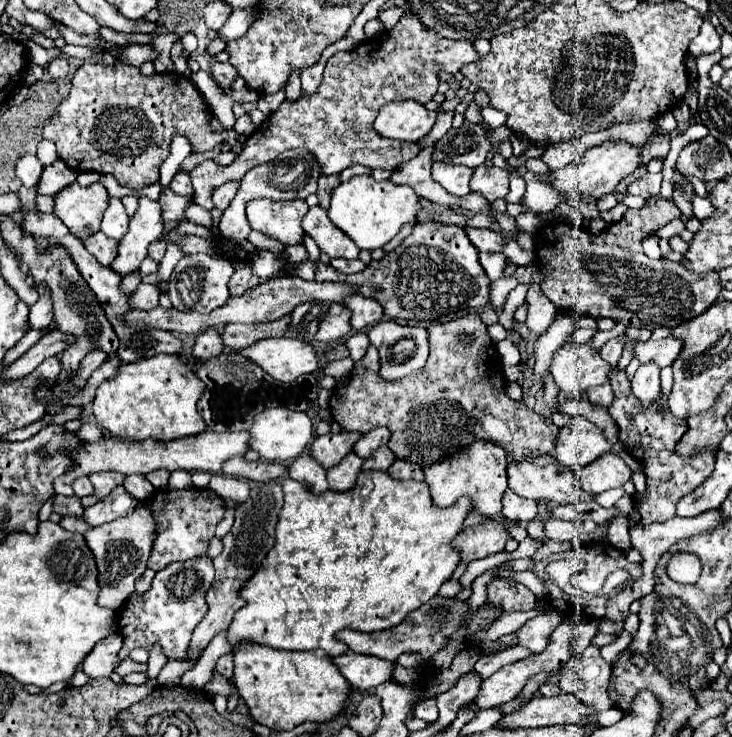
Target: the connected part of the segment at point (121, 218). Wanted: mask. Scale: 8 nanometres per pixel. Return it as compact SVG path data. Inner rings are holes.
M110 199L108 203L108 209L104 211L104 219L102 219L102 231L104 235L112 237L112 239L122 239L128 231L128 215L124 213L124 205L120 199Z

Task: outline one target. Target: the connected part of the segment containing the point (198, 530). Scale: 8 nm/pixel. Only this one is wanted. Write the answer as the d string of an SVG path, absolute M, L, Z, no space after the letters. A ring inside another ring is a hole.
M182 489L182 491L156 491L148 501L156 517L156 541L148 567L154 571L164 569L174 561L194 559L206 553L216 525L224 517L224 501L212 489Z

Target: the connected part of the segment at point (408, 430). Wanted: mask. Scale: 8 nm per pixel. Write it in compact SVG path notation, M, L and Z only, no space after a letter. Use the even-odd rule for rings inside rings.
M476 311L447 323L432 322L428 339L430 357L424 369L400 381L384 381L380 377L380 357L376 347L370 345L364 359L356 363L350 381L332 391L330 407L334 421L346 431L358 433L388 427L392 431L388 441L392 453L422 467L460 453L476 439L500 445L510 461L526 461L554 449L558 427L528 411L522 401L512 401L506 395L500 355ZM462 331L474 333L476 343L464 347L458 341Z

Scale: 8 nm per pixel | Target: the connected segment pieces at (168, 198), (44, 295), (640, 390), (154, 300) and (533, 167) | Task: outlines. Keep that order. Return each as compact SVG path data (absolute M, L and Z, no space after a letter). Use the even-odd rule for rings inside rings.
M164 189L164 193L160 195L160 205L162 205L162 219L164 219L164 231L170 231L178 221L186 219L184 217L184 209L192 203L190 197L180 197L176 193L172 193L170 189Z
M40 285L38 289L38 301L30 307L30 325L34 329L40 329L40 331L46 331L52 323L52 299L50 299L50 291Z
M640 365L632 379L632 393L642 405L652 405L660 397L660 369L658 365Z
M140 283L136 293L132 293L132 305L136 309L154 309L160 305L158 299L160 299L160 289L156 285Z
M532 157L532 159L528 159L525 163L526 169L528 171L532 171L534 175L542 175L542 173L546 173L546 171L550 171L550 167L540 159L540 157Z

